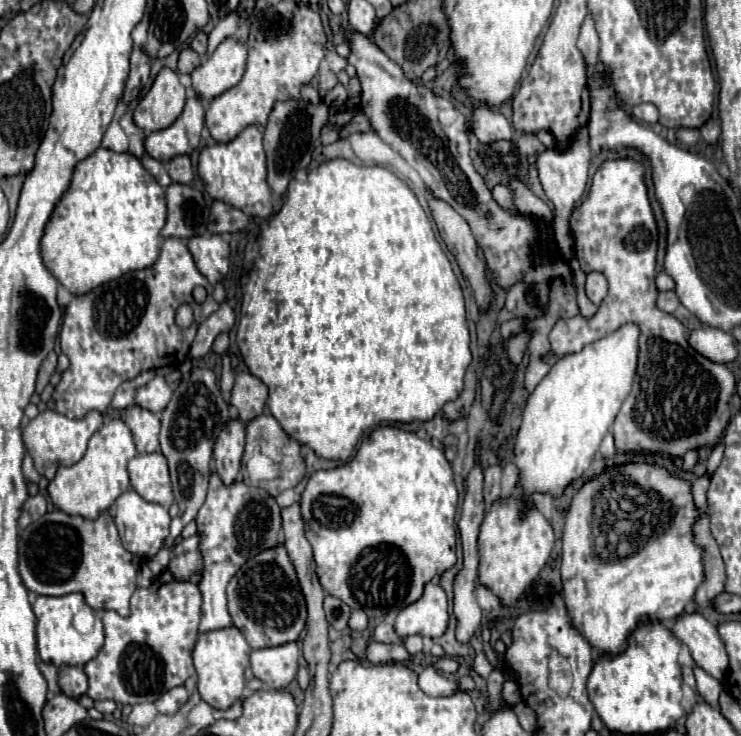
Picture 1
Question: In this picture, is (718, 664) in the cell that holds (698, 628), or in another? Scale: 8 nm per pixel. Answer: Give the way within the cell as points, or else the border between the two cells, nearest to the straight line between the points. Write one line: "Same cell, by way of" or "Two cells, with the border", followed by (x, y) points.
Same cell, by way of (714, 639), (716, 652)

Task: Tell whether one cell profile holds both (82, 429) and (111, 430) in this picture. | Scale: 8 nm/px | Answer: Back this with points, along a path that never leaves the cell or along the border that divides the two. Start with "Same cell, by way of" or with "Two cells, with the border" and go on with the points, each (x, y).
Two cells, with the border (49, 480), (56, 476), (56, 471), (61, 466), (74, 465), (74, 463), (78, 463), (84, 457), (88, 448), (88, 441), (102, 427), (107, 418)

